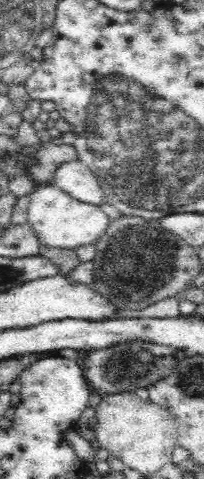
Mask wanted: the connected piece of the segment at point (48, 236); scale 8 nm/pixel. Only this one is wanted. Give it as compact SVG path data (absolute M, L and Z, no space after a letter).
M54 183L37 186L29 197L27 209L29 224L34 228L33 233L37 240L49 247L74 249L88 243L94 244L111 222L100 204L94 205L74 199Z

